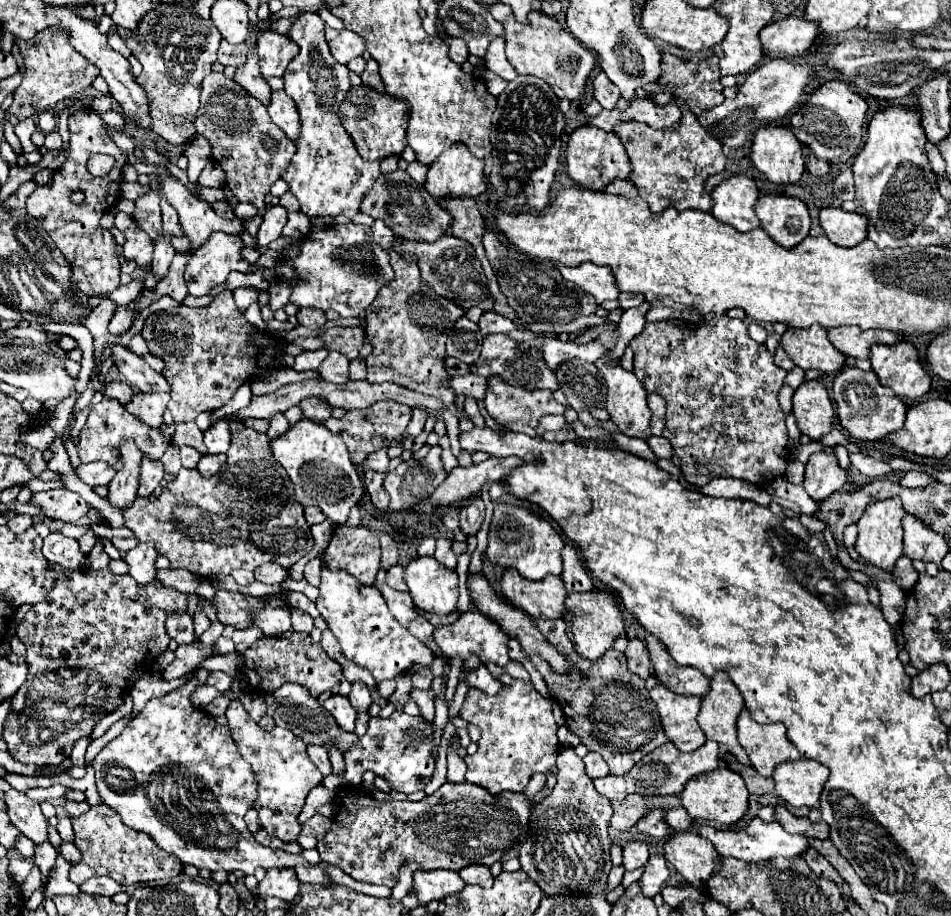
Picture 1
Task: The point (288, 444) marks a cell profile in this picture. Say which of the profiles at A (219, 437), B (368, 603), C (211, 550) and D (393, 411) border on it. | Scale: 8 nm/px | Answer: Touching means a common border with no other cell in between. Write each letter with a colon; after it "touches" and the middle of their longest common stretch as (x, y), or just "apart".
A: apart
B: apart
C: touches (280, 465)
D: touches (342, 439)

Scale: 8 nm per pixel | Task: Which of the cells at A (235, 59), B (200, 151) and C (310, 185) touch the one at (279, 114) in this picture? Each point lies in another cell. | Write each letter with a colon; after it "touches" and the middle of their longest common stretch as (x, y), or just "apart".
A: apart
B: apart
C: touches (297, 112)

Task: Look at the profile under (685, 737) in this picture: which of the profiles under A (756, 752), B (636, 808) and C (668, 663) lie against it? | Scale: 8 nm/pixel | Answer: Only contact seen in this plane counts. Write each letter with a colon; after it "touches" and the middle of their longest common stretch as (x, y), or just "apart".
A: apart
B: apart
C: touches (678, 692)

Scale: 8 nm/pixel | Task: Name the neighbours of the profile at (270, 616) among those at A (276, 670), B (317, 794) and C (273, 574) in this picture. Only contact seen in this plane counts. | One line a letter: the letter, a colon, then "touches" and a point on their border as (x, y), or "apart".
A: touches (276, 637)
B: apart
C: apart

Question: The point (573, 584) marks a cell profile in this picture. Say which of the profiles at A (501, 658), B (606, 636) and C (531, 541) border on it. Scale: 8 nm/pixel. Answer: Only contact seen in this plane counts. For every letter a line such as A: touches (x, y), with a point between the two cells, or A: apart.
A: apart
B: touches (581, 591)
C: touches (561, 558)

